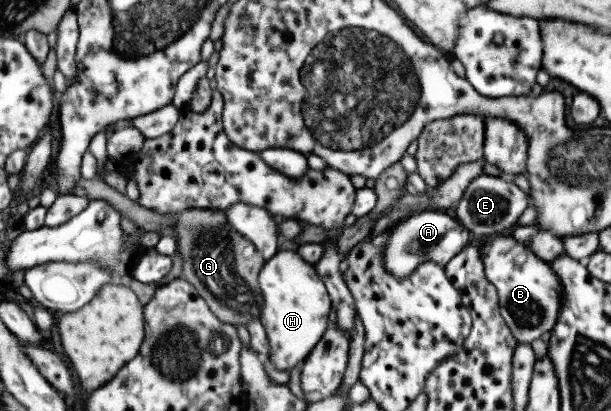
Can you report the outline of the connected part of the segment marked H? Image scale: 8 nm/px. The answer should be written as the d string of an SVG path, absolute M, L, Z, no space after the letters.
M283 246L280 248L274 257L263 265L258 276L258 282L264 299L259 320L267 334L270 347L268 351L269 361L273 363L277 371L290 371L297 365L301 366L301 363L325 333L332 306L331 298L323 280L317 275L315 267L305 262L293 247Z

